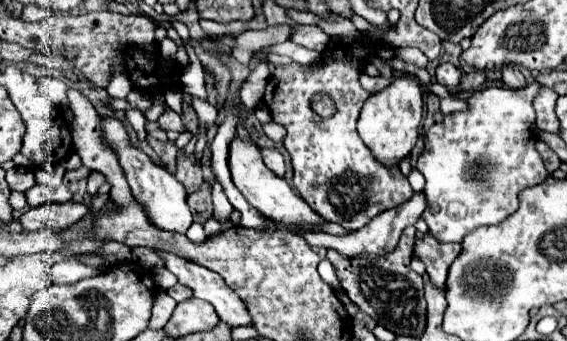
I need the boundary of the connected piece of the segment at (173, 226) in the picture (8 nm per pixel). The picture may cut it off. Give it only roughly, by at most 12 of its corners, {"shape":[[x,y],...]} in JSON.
{"shape":[[101,117],[151,223],[185,233],[193,223],[185,187],[131,143],[121,119]]}

